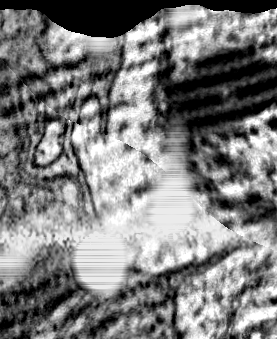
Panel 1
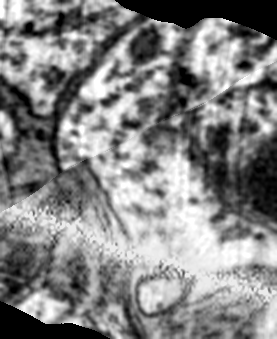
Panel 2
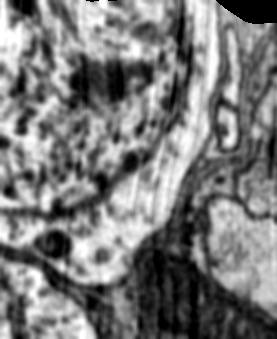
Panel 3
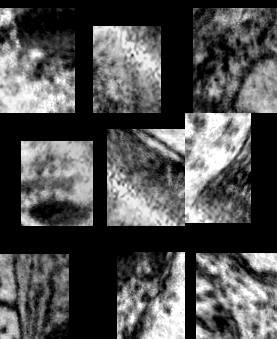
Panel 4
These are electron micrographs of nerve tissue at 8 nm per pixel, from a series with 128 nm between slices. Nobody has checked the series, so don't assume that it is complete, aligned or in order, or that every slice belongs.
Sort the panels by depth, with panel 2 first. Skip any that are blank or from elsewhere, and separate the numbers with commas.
2, 1, 4, 3

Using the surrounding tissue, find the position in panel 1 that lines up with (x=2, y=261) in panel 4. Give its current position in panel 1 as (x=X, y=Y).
(x=88, y=98)

